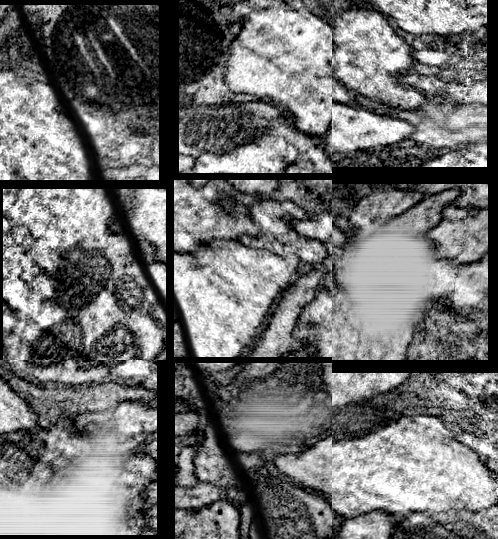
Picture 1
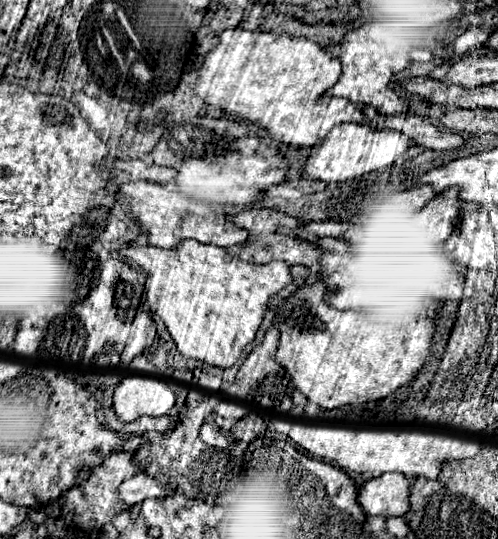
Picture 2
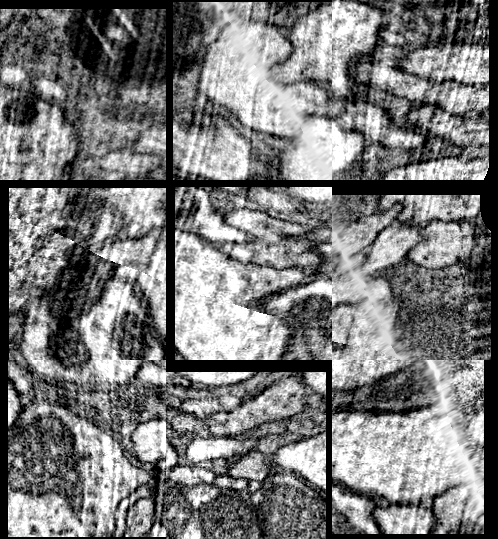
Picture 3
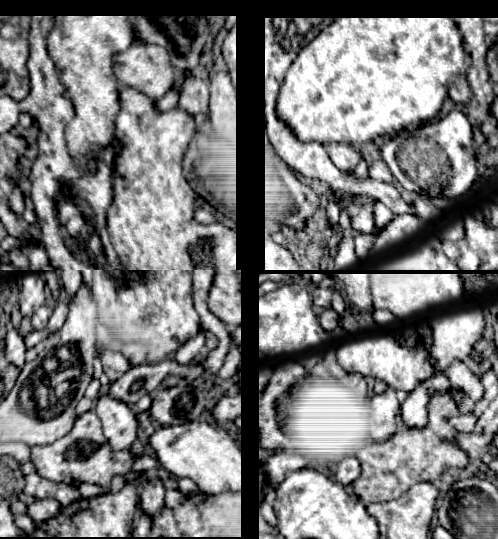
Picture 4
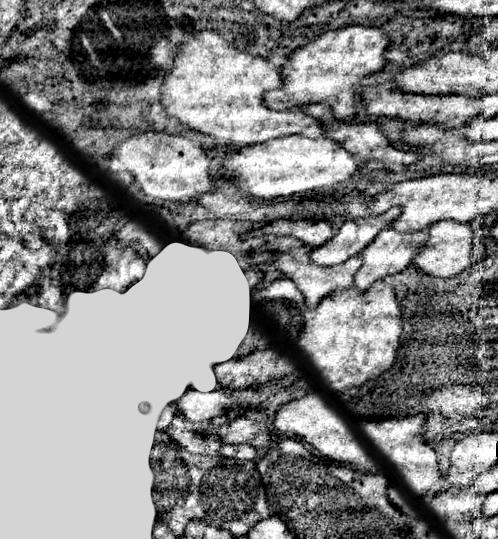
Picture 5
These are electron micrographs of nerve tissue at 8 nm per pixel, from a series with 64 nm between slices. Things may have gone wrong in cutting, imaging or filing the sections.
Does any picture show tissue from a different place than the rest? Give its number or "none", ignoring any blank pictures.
4

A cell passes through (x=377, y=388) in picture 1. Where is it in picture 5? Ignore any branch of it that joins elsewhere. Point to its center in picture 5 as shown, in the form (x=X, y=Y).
(x=351, y=338)

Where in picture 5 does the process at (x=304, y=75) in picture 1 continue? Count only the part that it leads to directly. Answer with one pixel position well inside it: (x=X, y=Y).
(x=212, y=86)

